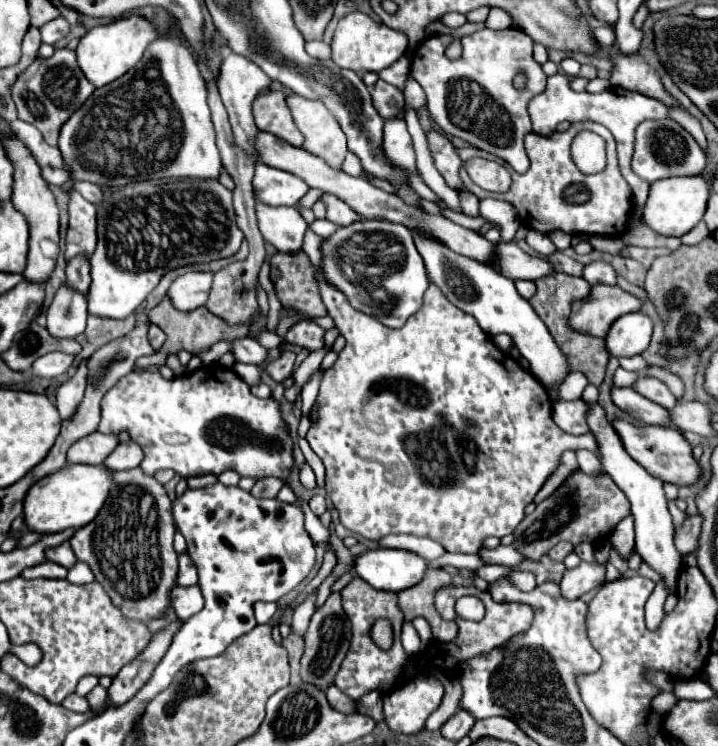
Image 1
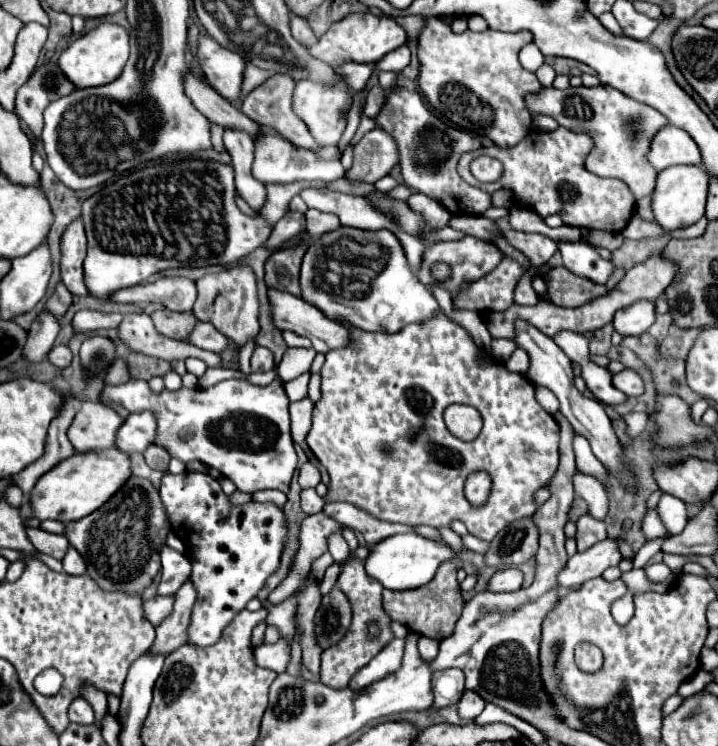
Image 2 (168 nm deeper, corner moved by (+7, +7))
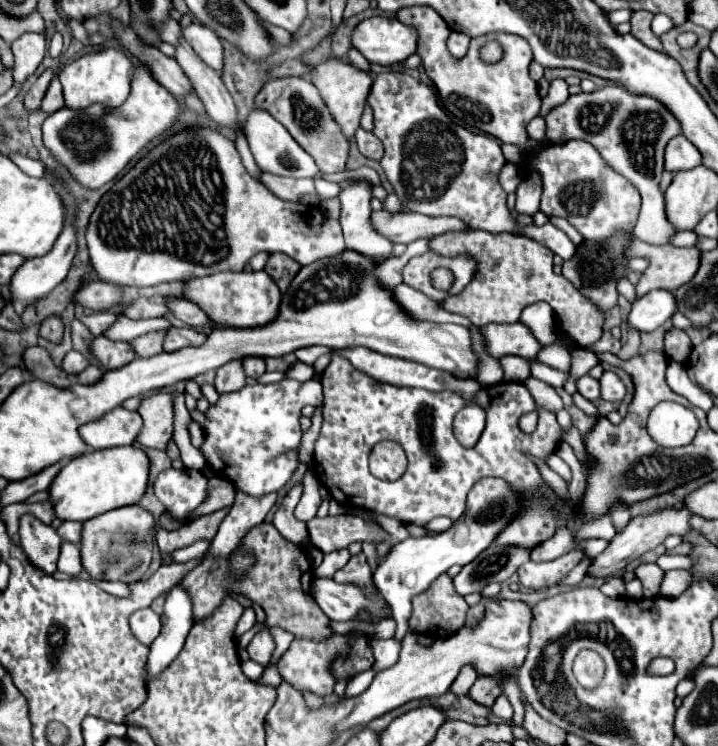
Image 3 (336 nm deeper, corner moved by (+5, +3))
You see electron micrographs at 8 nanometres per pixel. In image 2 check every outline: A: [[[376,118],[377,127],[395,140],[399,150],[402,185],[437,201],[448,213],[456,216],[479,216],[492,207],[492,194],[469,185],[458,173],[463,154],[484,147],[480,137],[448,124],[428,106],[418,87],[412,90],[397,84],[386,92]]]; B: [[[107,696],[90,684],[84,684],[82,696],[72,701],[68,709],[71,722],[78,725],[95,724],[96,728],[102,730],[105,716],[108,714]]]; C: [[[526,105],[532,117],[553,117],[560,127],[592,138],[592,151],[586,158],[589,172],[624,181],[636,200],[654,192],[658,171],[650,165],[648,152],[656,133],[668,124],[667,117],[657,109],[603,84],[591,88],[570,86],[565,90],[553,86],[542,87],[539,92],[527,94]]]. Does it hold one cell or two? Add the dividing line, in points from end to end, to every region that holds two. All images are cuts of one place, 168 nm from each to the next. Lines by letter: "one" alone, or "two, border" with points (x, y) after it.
A: one
B: two, border (82, 696), (92, 708), (94, 723)
C: one

